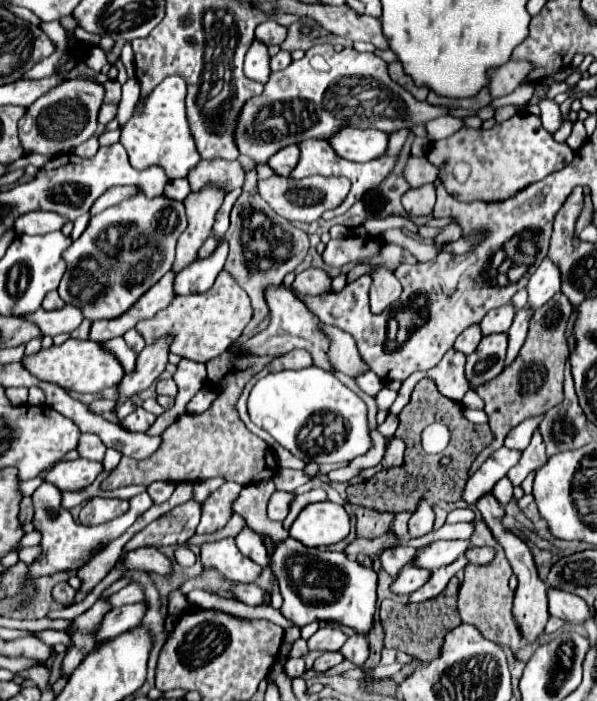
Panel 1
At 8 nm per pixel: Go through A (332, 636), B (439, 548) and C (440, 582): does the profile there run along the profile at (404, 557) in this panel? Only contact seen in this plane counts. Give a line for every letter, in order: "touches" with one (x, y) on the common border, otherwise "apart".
A: apart
B: touches (413, 557)
C: apart

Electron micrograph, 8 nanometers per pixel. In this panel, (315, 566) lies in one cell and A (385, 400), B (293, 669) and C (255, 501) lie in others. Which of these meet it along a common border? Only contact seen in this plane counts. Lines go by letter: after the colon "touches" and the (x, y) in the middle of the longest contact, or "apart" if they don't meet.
A: apart
B: apart
C: touches (281, 541)

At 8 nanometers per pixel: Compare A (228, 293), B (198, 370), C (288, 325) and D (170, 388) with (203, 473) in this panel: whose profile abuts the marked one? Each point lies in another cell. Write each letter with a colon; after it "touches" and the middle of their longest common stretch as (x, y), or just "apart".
A: touches (215, 357)
B: touches (172, 422)
C: touches (250, 354)
D: apart

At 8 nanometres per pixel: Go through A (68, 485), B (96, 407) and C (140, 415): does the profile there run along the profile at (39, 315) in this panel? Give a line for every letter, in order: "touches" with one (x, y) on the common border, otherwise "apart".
A: apart
B: apart
C: apart

